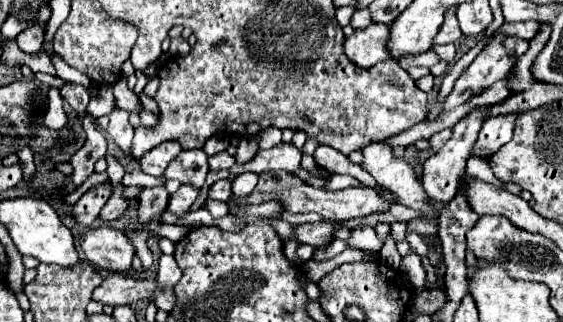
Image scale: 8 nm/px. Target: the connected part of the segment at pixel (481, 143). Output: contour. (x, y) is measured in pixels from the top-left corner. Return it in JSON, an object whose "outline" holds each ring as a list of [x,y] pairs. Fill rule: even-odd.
{"outline":[[[517,114],[487,118],[483,128],[481,128],[481,132],[479,132],[477,144],[473,146],[471,154],[479,156],[479,158],[487,158],[487,156],[495,154],[505,142],[511,140],[513,128],[515,128],[515,120],[517,120]]]}

